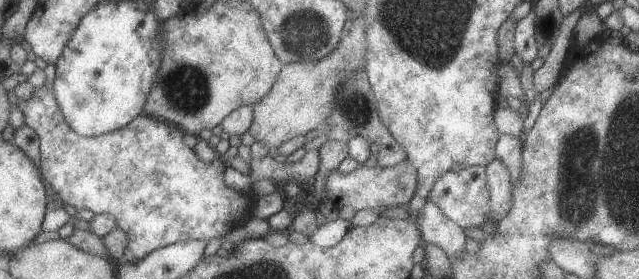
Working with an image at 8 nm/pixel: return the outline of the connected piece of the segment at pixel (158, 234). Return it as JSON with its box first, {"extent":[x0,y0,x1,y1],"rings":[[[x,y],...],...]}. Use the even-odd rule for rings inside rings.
{"extent":[18,86,261,263],"rings":[[[42,86],[35,88],[34,95],[27,100],[19,100],[18,107],[24,115],[24,123],[32,128],[39,137],[40,141],[40,161],[39,167],[41,168],[42,175],[44,176],[45,183],[49,185],[53,191],[59,195],[64,205],[71,205],[78,209],[89,209],[94,214],[110,214],[116,217],[118,225],[122,228],[129,237],[129,246],[126,250],[126,258],[122,263],[126,261],[138,261],[145,255],[148,255],[155,249],[166,247],[178,242],[190,240],[204,240],[206,243],[210,243],[212,239],[220,239],[224,235],[228,235],[232,229],[235,228],[237,222],[243,219],[245,214],[252,213],[252,205],[254,197],[258,197],[261,192],[253,192],[250,194],[246,192],[236,191],[232,187],[226,185],[224,181],[224,173],[226,173],[226,164],[224,157],[216,155],[215,158],[209,162],[208,160],[202,160],[198,157],[198,153],[194,151],[194,148],[188,147],[184,143],[184,131],[180,129],[176,124],[162,121],[160,118],[150,116],[146,113],[140,114],[136,119],[133,119],[128,126],[123,127],[121,130],[110,132],[109,134],[102,134],[101,136],[86,137],[80,135],[69,124],[69,120],[66,119],[61,105],[58,103],[56,92],[53,88],[48,86]]]}

